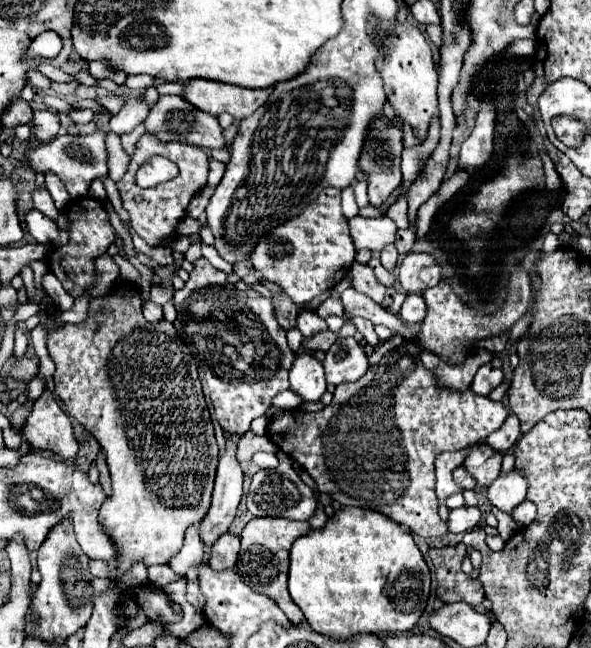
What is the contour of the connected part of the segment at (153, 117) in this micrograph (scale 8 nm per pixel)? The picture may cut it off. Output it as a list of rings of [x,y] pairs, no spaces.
[[[160,97],[160,101],[152,107],[150,115],[146,117],[146,131],[152,131],[160,141],[182,141],[182,143],[204,147],[204,149],[224,147],[222,127],[218,125],[218,119],[214,115],[198,111],[196,107],[186,103],[182,97]]]

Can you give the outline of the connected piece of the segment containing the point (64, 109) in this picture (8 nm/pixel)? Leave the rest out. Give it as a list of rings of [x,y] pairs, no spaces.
[[[44,95],[44,103],[48,108],[57,111],[58,113],[64,113],[67,115],[69,114],[69,110],[71,108],[64,99],[56,96],[46,97],[46,95]]]

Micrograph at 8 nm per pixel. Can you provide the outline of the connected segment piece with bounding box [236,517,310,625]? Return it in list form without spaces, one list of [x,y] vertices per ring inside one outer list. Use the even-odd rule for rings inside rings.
[[[258,517],[252,519],[242,529],[242,549],[238,557],[238,575],[244,579],[244,583],[262,595],[268,595],[270,599],[278,601],[278,607],[286,613],[292,625],[300,625],[304,615],[300,607],[292,601],[288,593],[288,553],[292,543],[306,535],[310,531],[310,525],[306,521],[292,521],[292,519],[278,519],[278,517]]]

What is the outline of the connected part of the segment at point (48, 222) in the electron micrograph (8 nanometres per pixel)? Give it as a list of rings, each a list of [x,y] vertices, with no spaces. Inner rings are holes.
[[[30,209],[26,213],[24,221],[26,221],[28,233],[42,245],[48,245],[58,237],[58,225],[52,219],[48,219],[46,215],[42,215],[38,209]]]

